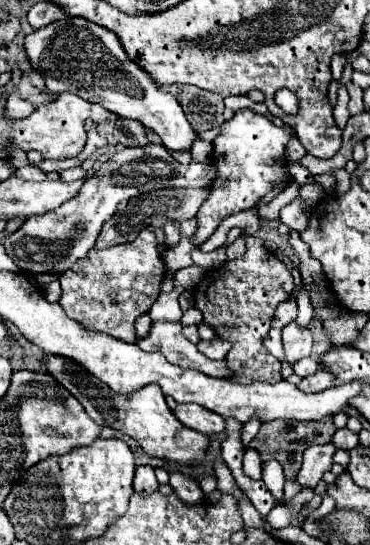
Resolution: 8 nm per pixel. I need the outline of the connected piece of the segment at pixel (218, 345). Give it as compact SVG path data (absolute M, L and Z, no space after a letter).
M216 336L216 338L208 340L208 342L206 340L200 340L198 342L198 350L202 354L206 354L208 358L212 358L212 360L222 360L230 352L230 342Z

